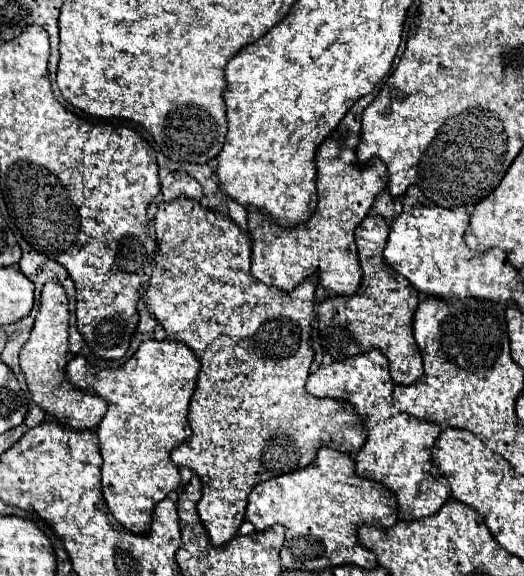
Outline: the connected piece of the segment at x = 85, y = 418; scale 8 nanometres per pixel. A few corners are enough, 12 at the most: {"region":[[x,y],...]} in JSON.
{"region":[[63,287],[41,293],[21,371],[37,407],[87,431],[105,401],[67,381],[69,305]]}

